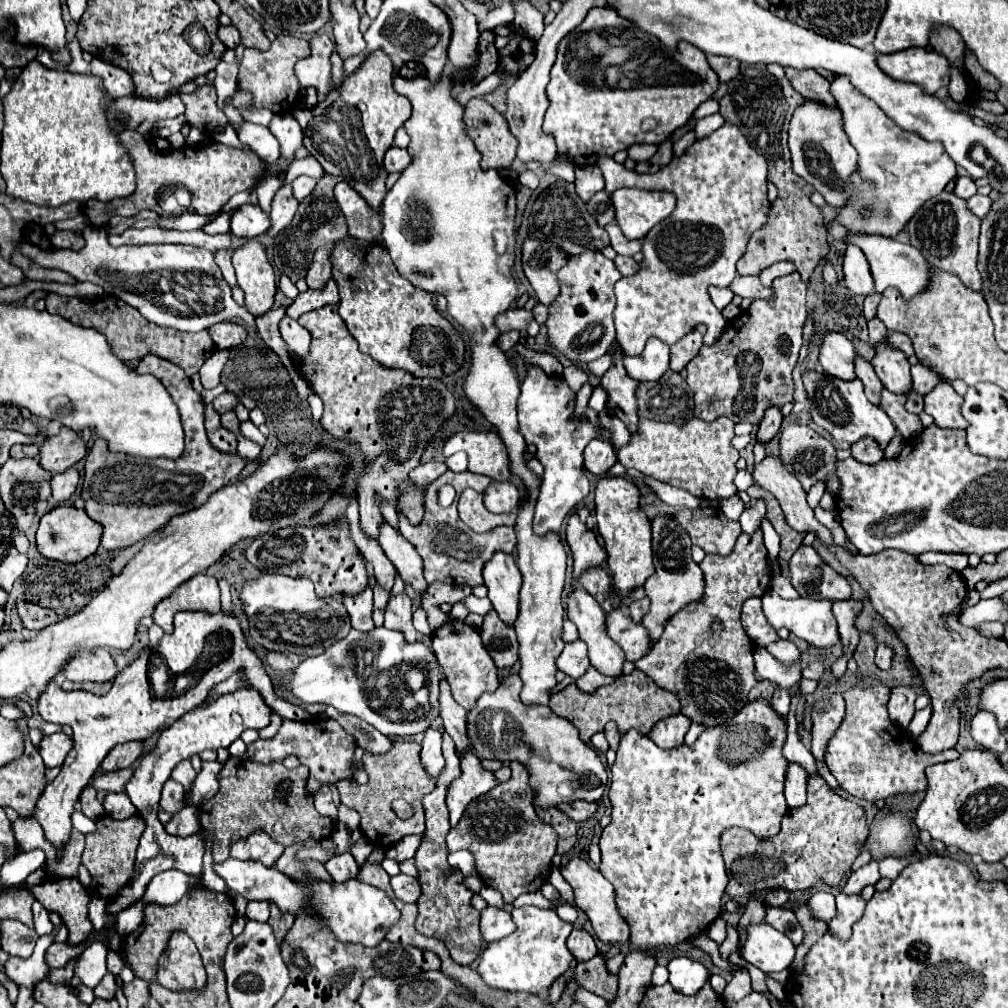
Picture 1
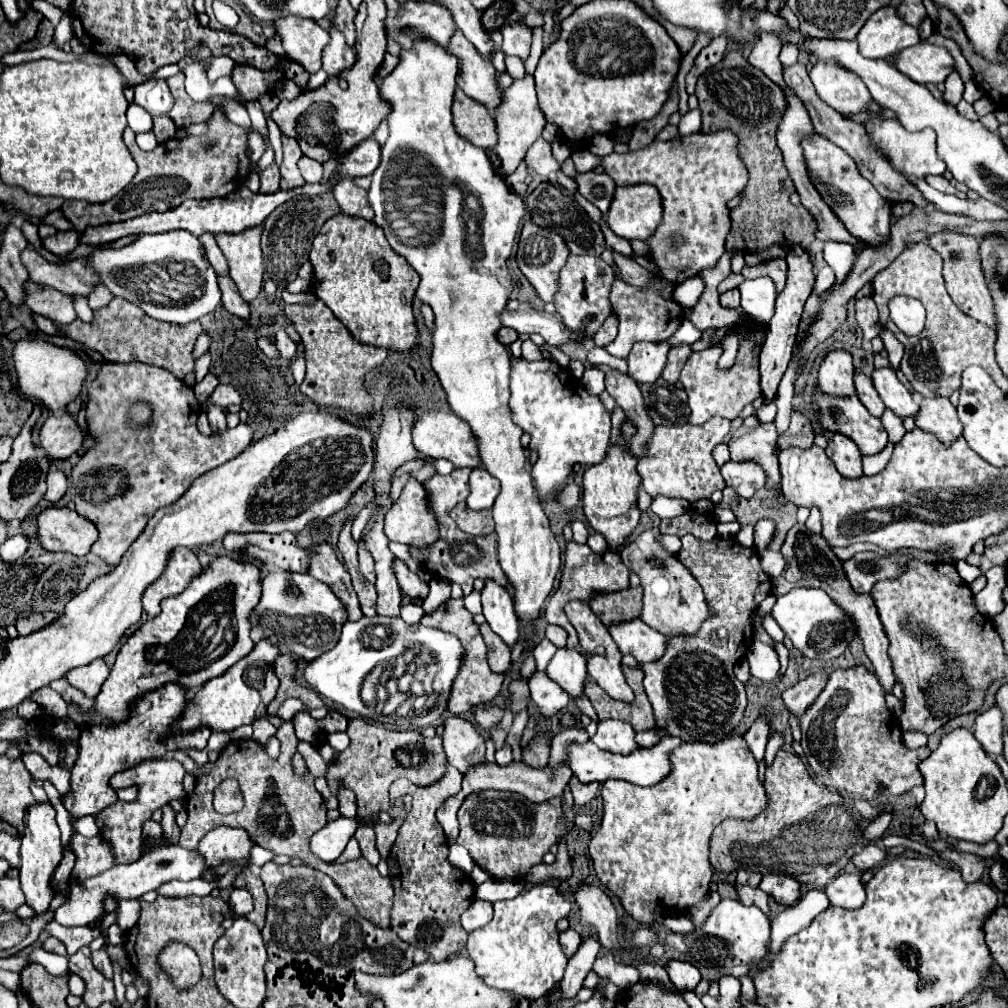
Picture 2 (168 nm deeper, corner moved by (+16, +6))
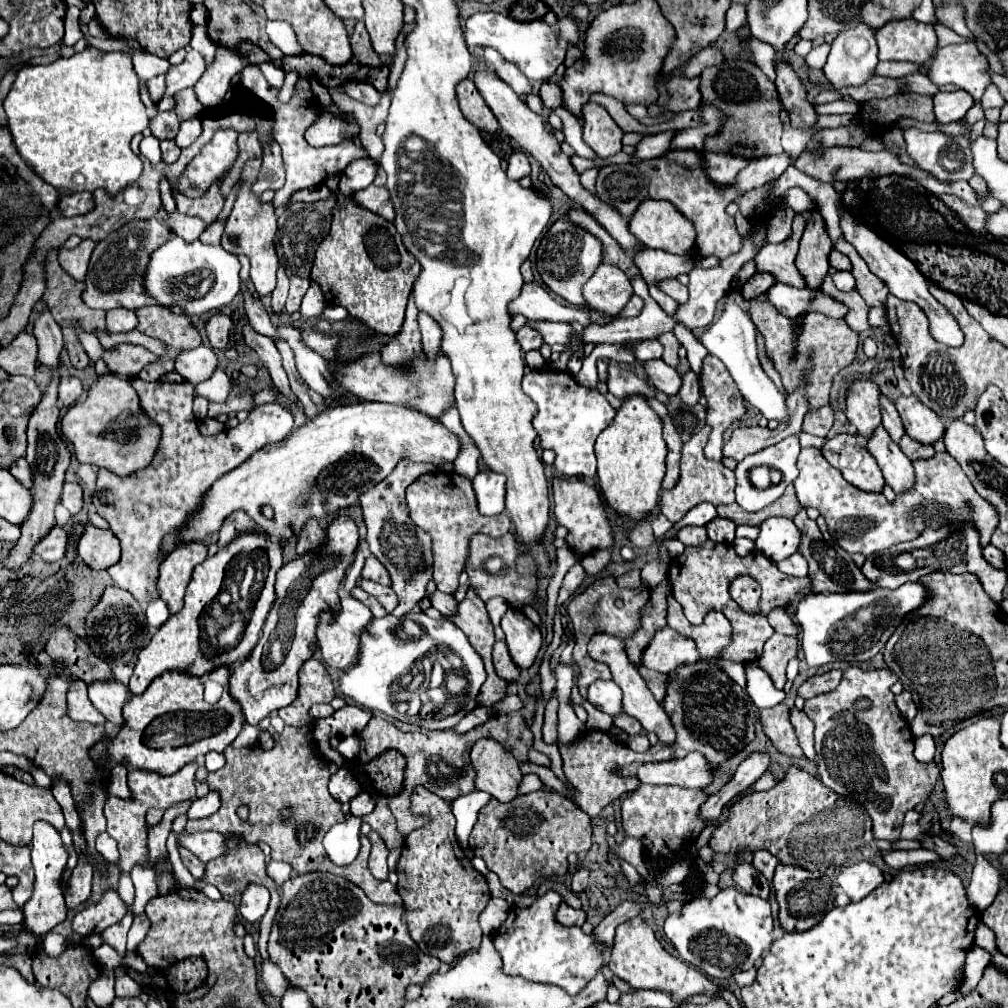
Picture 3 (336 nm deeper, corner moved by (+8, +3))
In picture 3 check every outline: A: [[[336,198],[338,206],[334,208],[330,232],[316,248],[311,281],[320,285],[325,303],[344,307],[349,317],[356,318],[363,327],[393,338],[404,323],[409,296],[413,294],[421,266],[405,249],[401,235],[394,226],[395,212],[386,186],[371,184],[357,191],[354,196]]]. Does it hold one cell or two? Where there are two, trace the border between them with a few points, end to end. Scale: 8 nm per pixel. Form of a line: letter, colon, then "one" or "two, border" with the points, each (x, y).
A: two, border (353, 196), (352, 199), (360, 206), (392, 222)

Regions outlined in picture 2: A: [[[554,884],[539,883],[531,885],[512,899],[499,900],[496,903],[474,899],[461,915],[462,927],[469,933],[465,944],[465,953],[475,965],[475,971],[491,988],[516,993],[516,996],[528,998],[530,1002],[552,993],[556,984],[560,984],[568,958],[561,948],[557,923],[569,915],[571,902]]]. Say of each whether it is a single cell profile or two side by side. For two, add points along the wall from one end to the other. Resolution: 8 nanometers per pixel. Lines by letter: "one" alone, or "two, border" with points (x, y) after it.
A: two, border (493, 903), (492, 917), (489, 921), (468, 932)

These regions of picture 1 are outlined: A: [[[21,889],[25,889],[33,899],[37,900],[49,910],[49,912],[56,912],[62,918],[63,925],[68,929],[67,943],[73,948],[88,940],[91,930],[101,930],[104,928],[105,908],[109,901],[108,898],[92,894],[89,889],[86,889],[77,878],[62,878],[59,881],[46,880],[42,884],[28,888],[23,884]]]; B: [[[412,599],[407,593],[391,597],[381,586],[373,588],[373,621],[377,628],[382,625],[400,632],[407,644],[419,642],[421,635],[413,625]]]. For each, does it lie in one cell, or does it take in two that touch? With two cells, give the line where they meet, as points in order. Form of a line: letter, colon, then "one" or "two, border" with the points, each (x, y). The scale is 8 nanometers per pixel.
A: two, border (92, 894), (87, 902), (86, 918), (93, 928)
B: two, border (391, 597), (384, 608), (383, 624)

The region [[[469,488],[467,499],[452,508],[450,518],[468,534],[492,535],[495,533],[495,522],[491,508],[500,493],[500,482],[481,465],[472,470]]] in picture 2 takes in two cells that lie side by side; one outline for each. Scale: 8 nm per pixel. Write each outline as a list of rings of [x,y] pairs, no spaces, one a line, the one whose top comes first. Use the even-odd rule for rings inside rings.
[[[477,466],[469,476],[470,493],[464,501],[474,511],[493,508],[493,504],[500,493],[499,480],[492,476],[486,468]]]
[[[461,500],[452,508],[449,515],[457,522],[459,528],[468,534],[486,536],[495,533],[495,522],[491,509],[474,511],[464,500]]]

